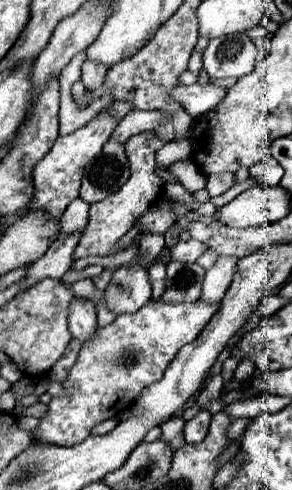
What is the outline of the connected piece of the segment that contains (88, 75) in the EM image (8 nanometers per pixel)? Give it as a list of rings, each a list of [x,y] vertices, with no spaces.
[[[85,60],[83,66],[81,66],[81,72],[83,72],[81,78],[83,78],[85,88],[95,90],[95,88],[99,88],[99,86],[103,84],[107,66],[105,66],[105,64],[97,64],[97,62],[93,62],[93,60]]]

